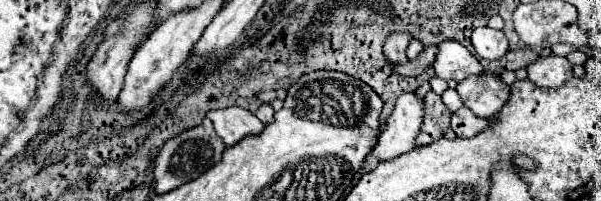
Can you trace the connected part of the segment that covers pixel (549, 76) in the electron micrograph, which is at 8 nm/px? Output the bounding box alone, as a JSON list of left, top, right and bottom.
[526,55,572,89]

